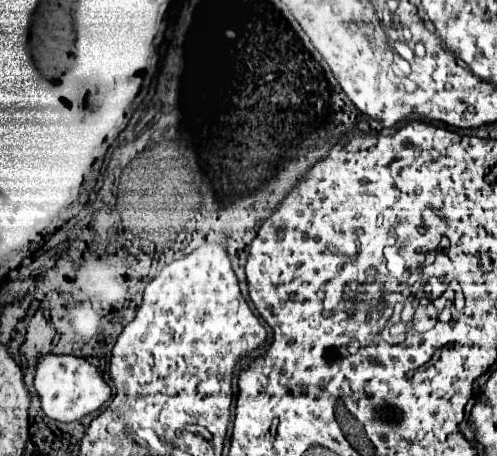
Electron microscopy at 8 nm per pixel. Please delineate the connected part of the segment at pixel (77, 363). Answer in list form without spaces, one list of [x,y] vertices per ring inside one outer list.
[[[48,354],[38,360],[34,388],[40,396],[44,414],[58,422],[74,422],[100,410],[112,392],[106,380],[102,378],[100,370],[88,360],[76,356],[54,356],[54,354]]]

